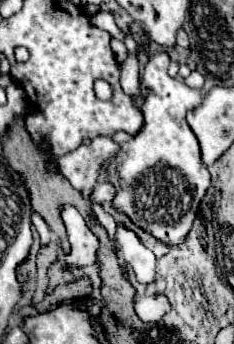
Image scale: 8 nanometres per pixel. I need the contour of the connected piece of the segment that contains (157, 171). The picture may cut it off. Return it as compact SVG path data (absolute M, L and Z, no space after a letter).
M165 52L155 54L147 62L145 72L141 76L141 96L145 98L145 104L141 106L141 110L145 116L145 124L141 132L133 136L131 142L121 144L121 150L117 152L113 162L107 166L107 172L109 172L109 182L117 190L113 204L119 210L123 210L137 226L141 226L143 230L149 230L161 242L175 244L175 242L183 242L183 238L187 236L187 230L191 228L191 222L195 218L195 210L199 210L199 202L207 186L211 184L211 178L209 178L207 166L203 166L201 162L199 142L185 120L189 110L199 108L203 104L203 94L197 88L189 88L183 80L171 78L167 74L169 62L171 60Z

